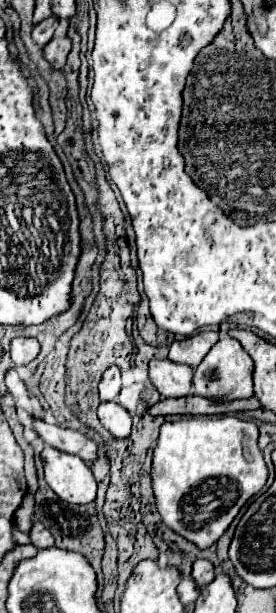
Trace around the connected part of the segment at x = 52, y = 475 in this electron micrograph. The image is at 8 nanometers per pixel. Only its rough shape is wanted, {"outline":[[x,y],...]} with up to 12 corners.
{"outline":[[42,450],[44,476],[58,498],[88,504],[96,480],[80,456]]}

